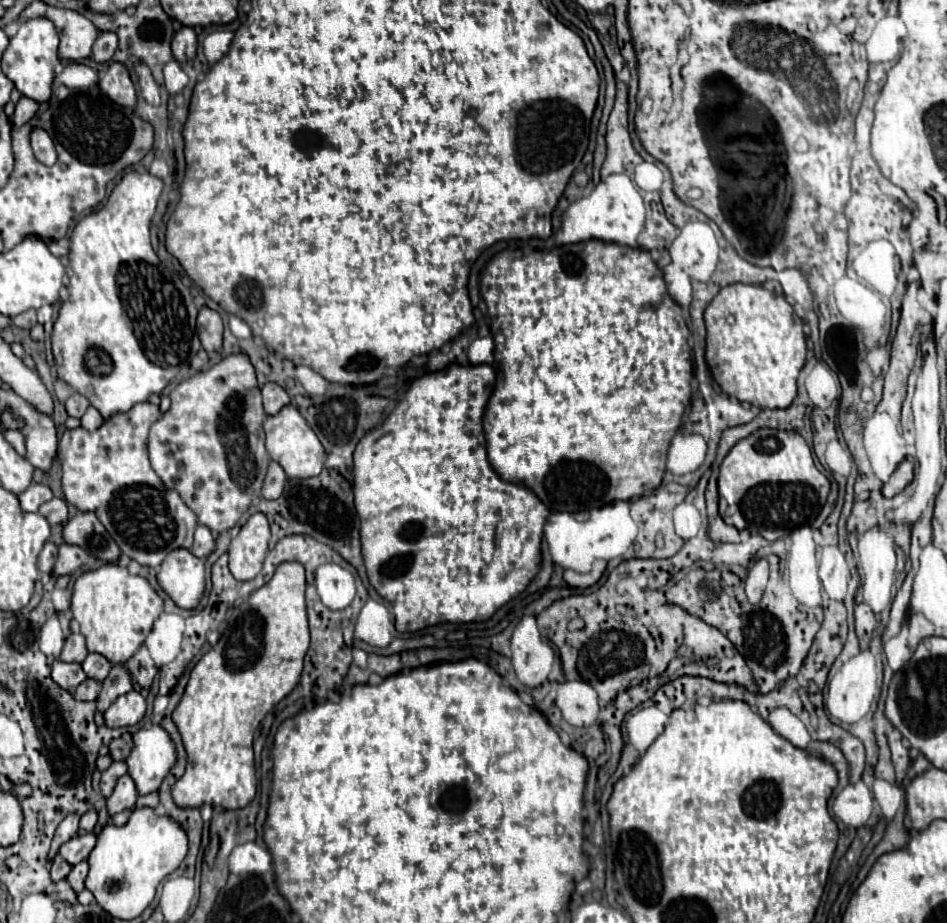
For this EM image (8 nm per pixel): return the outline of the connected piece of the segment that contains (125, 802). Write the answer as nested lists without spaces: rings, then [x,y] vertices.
[[[123,775],[115,785],[113,795],[107,799],[107,809],[111,815],[115,815],[123,809],[133,809],[135,799],[137,799],[137,789],[135,789],[133,779],[129,775]]]

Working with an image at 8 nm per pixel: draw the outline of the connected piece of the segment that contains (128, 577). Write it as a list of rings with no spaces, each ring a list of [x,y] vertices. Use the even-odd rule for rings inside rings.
[[[105,563],[95,571],[77,577],[71,599],[73,619],[79,621],[91,653],[105,655],[111,663],[125,663],[145,641],[155,619],[163,611],[163,599],[141,575],[131,575],[127,567]]]

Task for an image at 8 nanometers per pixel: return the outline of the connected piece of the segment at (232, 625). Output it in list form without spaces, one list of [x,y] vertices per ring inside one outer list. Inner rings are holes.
[[[285,561],[277,567],[275,575],[271,577],[271,581],[267,581],[263,587],[259,587],[257,591],[253,591],[241,605],[237,603],[233,609],[231,609],[231,615],[227,615],[227,629],[225,633],[221,635],[221,639],[217,641],[217,645],[213,645],[205,655],[203,659],[195,665],[195,669],[191,671],[191,677],[189,677],[189,683],[187,683],[187,689],[185,689],[185,695],[181,699],[181,703],[177,705],[177,709],[173,711],[173,721],[183,737],[183,745],[185,745],[185,751],[187,751],[187,769],[185,769],[185,775],[181,779],[175,781],[173,785],[173,801],[177,805],[195,805],[195,807],[201,807],[203,803],[211,803],[211,805],[221,805],[225,809],[241,809],[245,805],[249,805],[255,797],[255,791],[257,791],[257,779],[255,779],[255,761],[253,761],[253,735],[255,735],[255,729],[259,727],[259,723],[263,721],[263,717],[285,697],[289,695],[295,685],[299,683],[299,677],[301,677],[301,671],[303,671],[303,657],[309,649],[309,621],[307,621],[307,607],[305,607],[305,567],[297,561]]]

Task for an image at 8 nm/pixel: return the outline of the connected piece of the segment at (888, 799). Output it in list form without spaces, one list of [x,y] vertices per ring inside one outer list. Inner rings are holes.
[[[875,779],[873,793],[875,793],[875,799],[881,805],[881,811],[883,811],[885,819],[887,819],[887,823],[891,823],[895,819],[897,809],[905,803],[905,791],[901,787],[897,787],[897,785],[889,785],[883,779]]]

